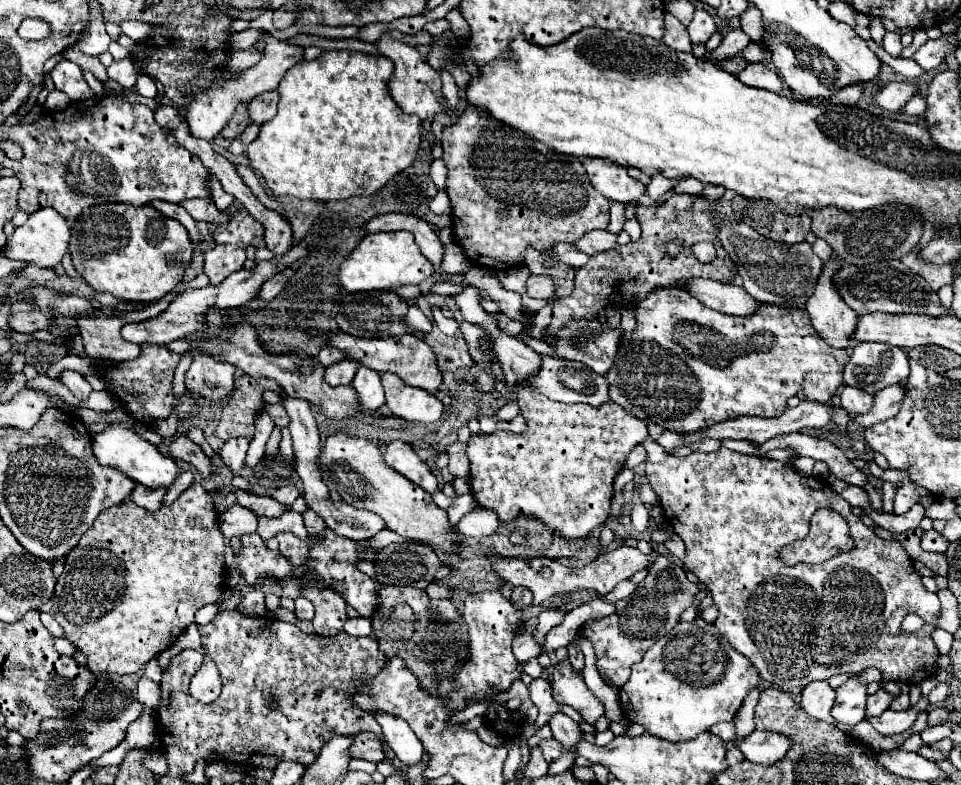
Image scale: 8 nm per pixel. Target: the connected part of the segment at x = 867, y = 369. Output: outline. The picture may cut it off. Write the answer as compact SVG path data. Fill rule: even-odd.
M858 343L844 369L844 383L874 395L888 385L906 383L908 373L908 357L900 347Z

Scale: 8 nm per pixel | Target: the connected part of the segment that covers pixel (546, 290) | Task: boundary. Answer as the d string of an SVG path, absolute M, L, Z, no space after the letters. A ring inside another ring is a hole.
M532 275L526 283L526 293L530 297L536 297L536 299L548 299L554 295L554 281L552 277L542 277L542 275Z

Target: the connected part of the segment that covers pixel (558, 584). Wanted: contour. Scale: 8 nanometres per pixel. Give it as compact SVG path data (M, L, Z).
M618 547L614 551L606 551L602 555L598 555L596 561L592 561L590 565L582 567L582 569L570 569L560 565L558 561L552 559L530 559L530 561L522 561L522 559L506 559L498 553L494 553L490 557L490 565L492 569L504 577L506 581L510 581L512 585L522 585L528 587L534 593L534 605L542 605L546 599L550 599L552 595L560 595L560 593L572 593L572 591L580 591L580 589L594 589L600 597L610 593L622 579L630 579L636 571L648 567L654 559L658 557L656 551L652 551L650 555L640 553L638 549L630 549L630 547Z

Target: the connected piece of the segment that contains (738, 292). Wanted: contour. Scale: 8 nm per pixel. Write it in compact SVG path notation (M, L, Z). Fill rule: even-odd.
M692 279L692 285L688 285L688 293L710 309L736 317L748 317L760 311L762 305L742 287L724 285L712 279Z

